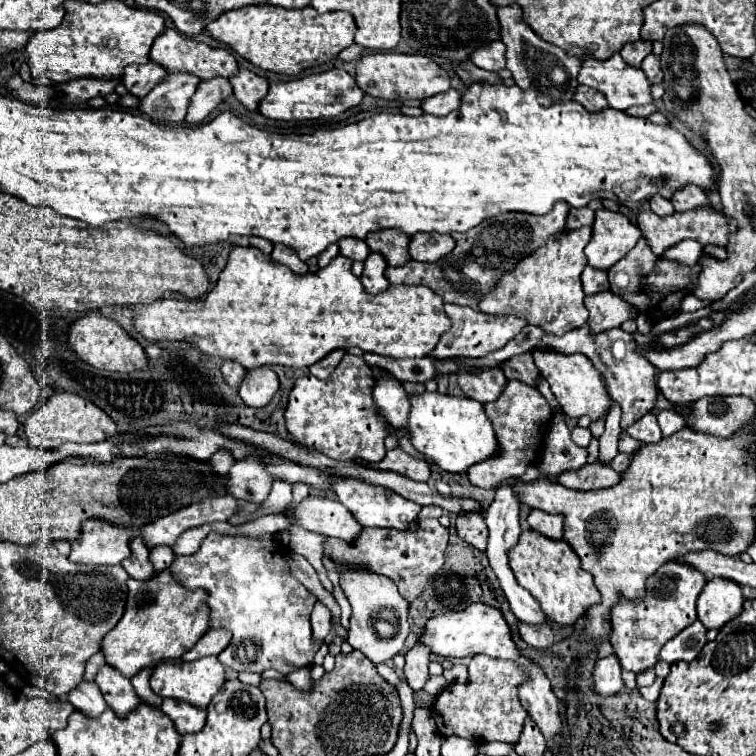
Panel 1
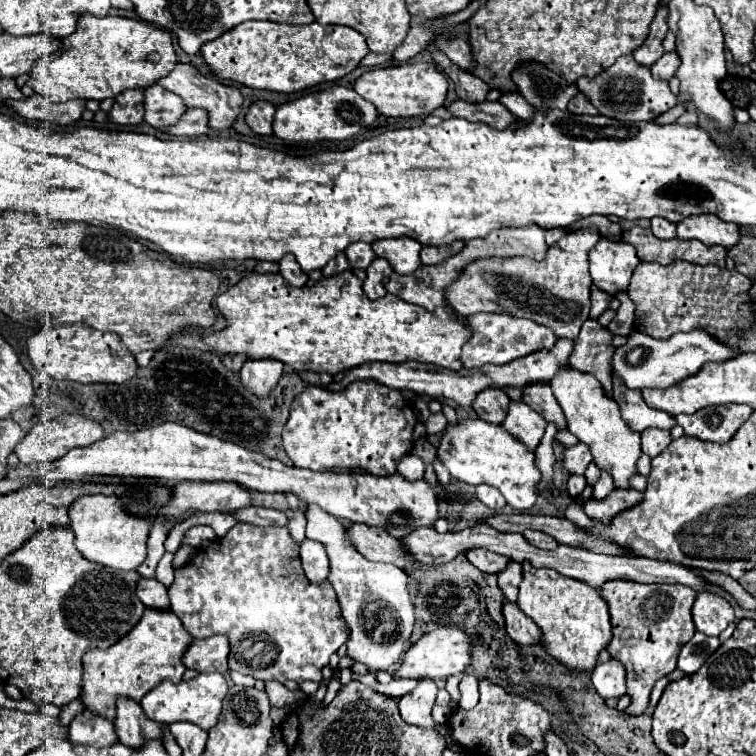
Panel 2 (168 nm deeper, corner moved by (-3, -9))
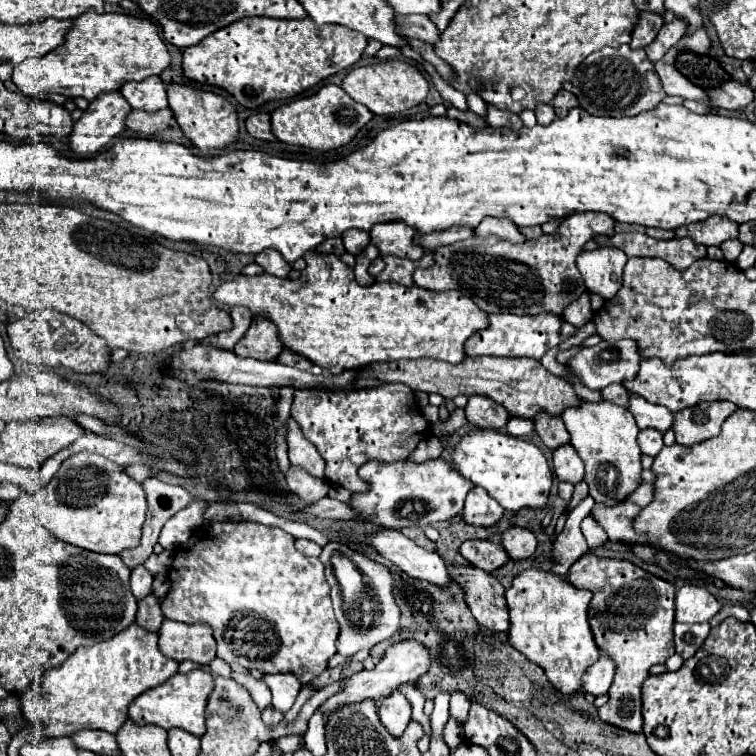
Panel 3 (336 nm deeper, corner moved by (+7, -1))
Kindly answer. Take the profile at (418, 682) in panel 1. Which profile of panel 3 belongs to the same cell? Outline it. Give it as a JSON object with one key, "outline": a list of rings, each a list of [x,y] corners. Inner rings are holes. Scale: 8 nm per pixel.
{"outline":[[[400,690],[392,692],[390,696],[386,696],[384,700],[378,702],[380,720],[388,728],[388,732],[394,736],[400,736],[404,732],[404,728],[408,726],[410,710],[412,710],[412,706]]]}

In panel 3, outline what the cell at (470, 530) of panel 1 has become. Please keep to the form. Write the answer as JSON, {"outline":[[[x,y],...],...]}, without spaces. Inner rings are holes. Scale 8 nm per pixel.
{"outline":[[[466,540],[458,550],[472,566],[480,566],[480,570],[492,572],[508,562],[508,554],[502,546],[496,546],[488,540]]]}

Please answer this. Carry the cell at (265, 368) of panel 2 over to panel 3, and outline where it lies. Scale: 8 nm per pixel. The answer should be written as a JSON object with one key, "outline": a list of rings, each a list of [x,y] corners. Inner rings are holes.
{"outline":[[[256,318],[244,338],[234,346],[234,354],[254,360],[276,360],[282,350],[276,326],[264,318]]]}

